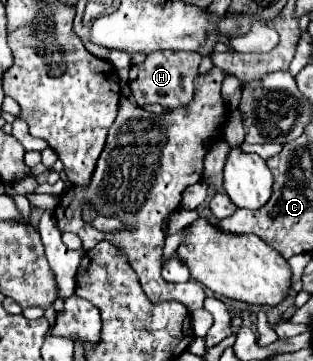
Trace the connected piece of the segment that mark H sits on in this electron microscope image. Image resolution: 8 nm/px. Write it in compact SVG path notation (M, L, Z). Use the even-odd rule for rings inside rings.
M153 51L145 61L129 73L129 87L139 107L159 103L167 109L187 107L193 101L193 81L199 75L199 63L203 55L197 51Z

